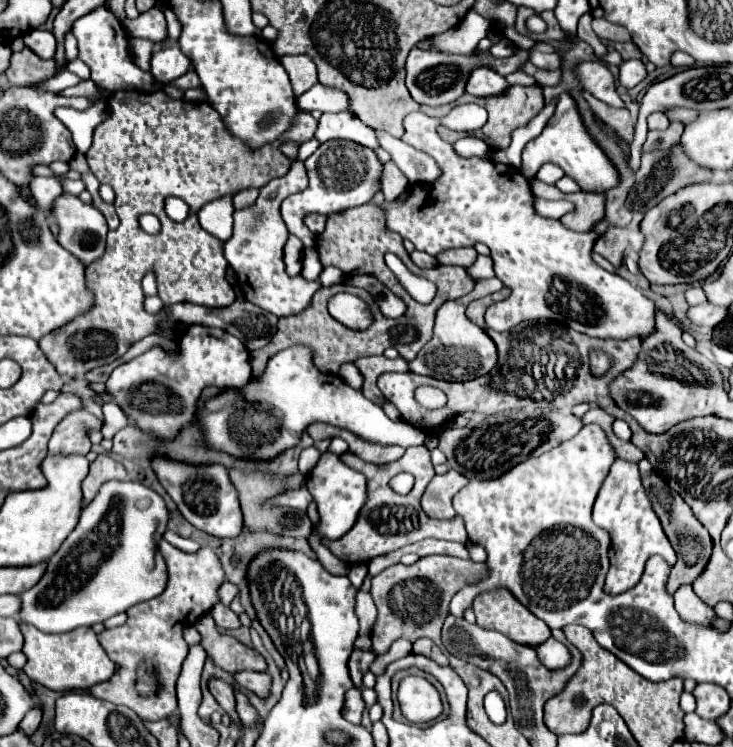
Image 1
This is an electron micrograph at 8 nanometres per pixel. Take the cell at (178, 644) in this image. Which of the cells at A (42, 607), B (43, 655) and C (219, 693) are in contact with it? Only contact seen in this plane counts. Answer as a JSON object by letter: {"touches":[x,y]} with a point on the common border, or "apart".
{"A":{"touches":[167,578]},"B":{"touches":[109,659]},"C":"apart"}

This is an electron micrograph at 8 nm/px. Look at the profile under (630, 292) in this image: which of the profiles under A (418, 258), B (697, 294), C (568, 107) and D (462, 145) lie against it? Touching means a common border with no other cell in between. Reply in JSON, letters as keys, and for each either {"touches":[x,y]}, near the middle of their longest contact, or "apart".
{"A":{"touches":[424,252]},"B":"apart","C":{"touches":[523,175]},"D":{"touches":[467,157]}}

